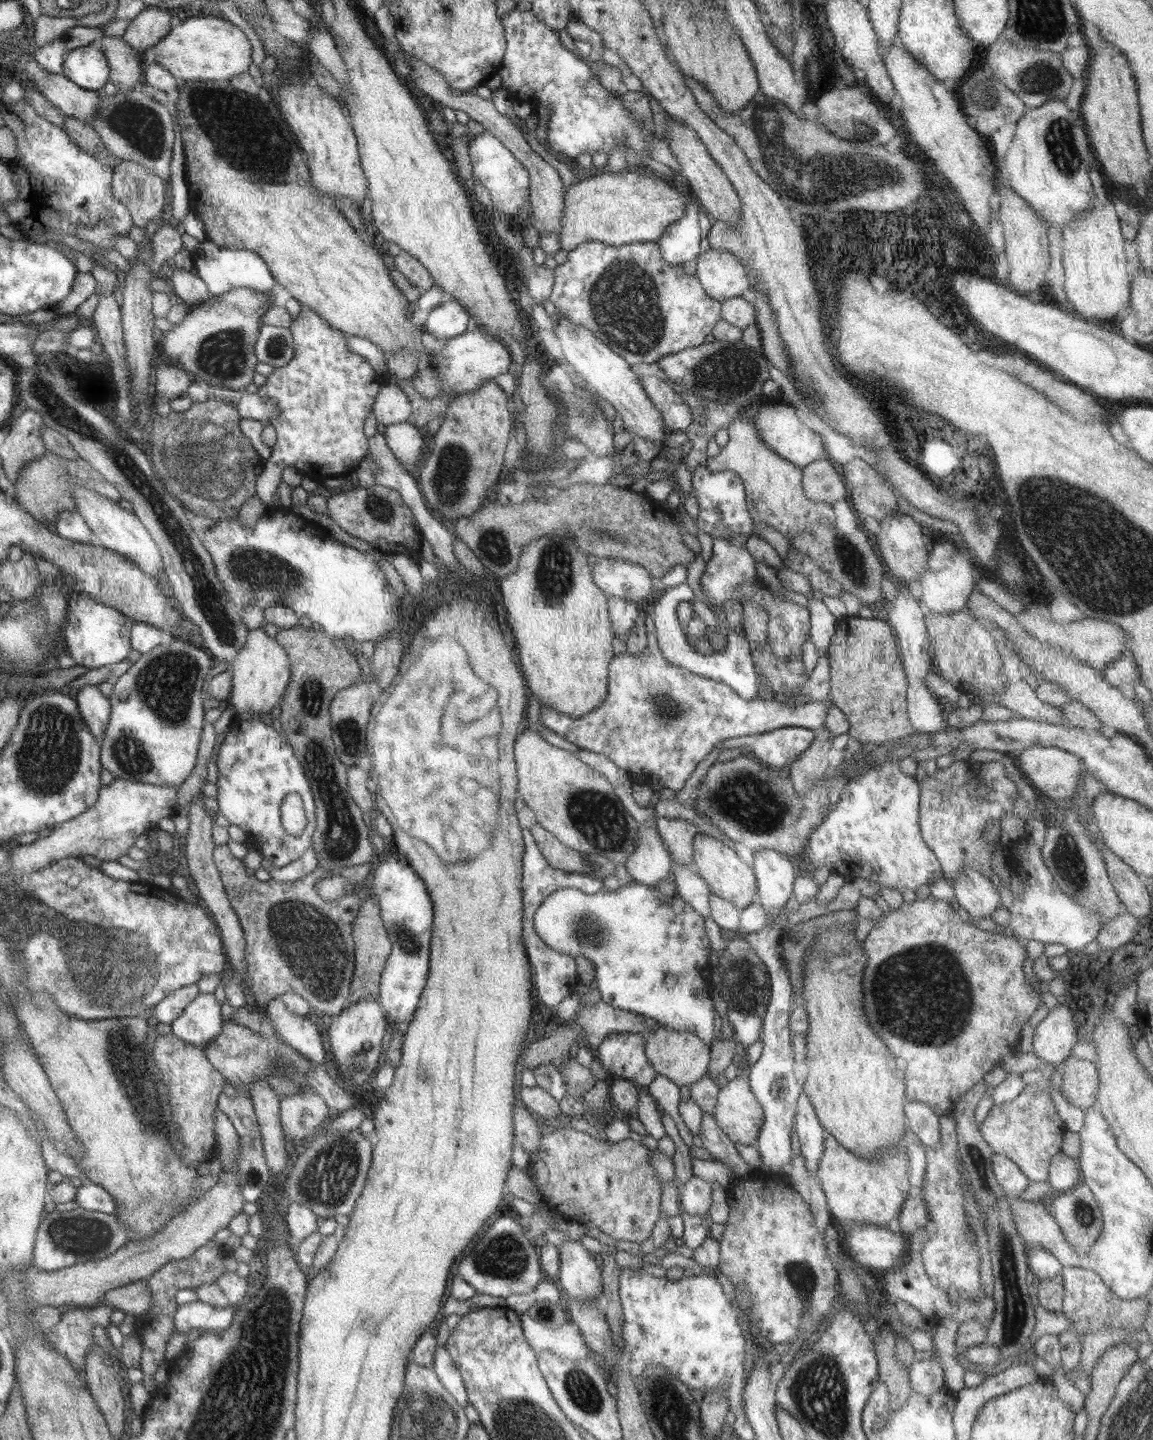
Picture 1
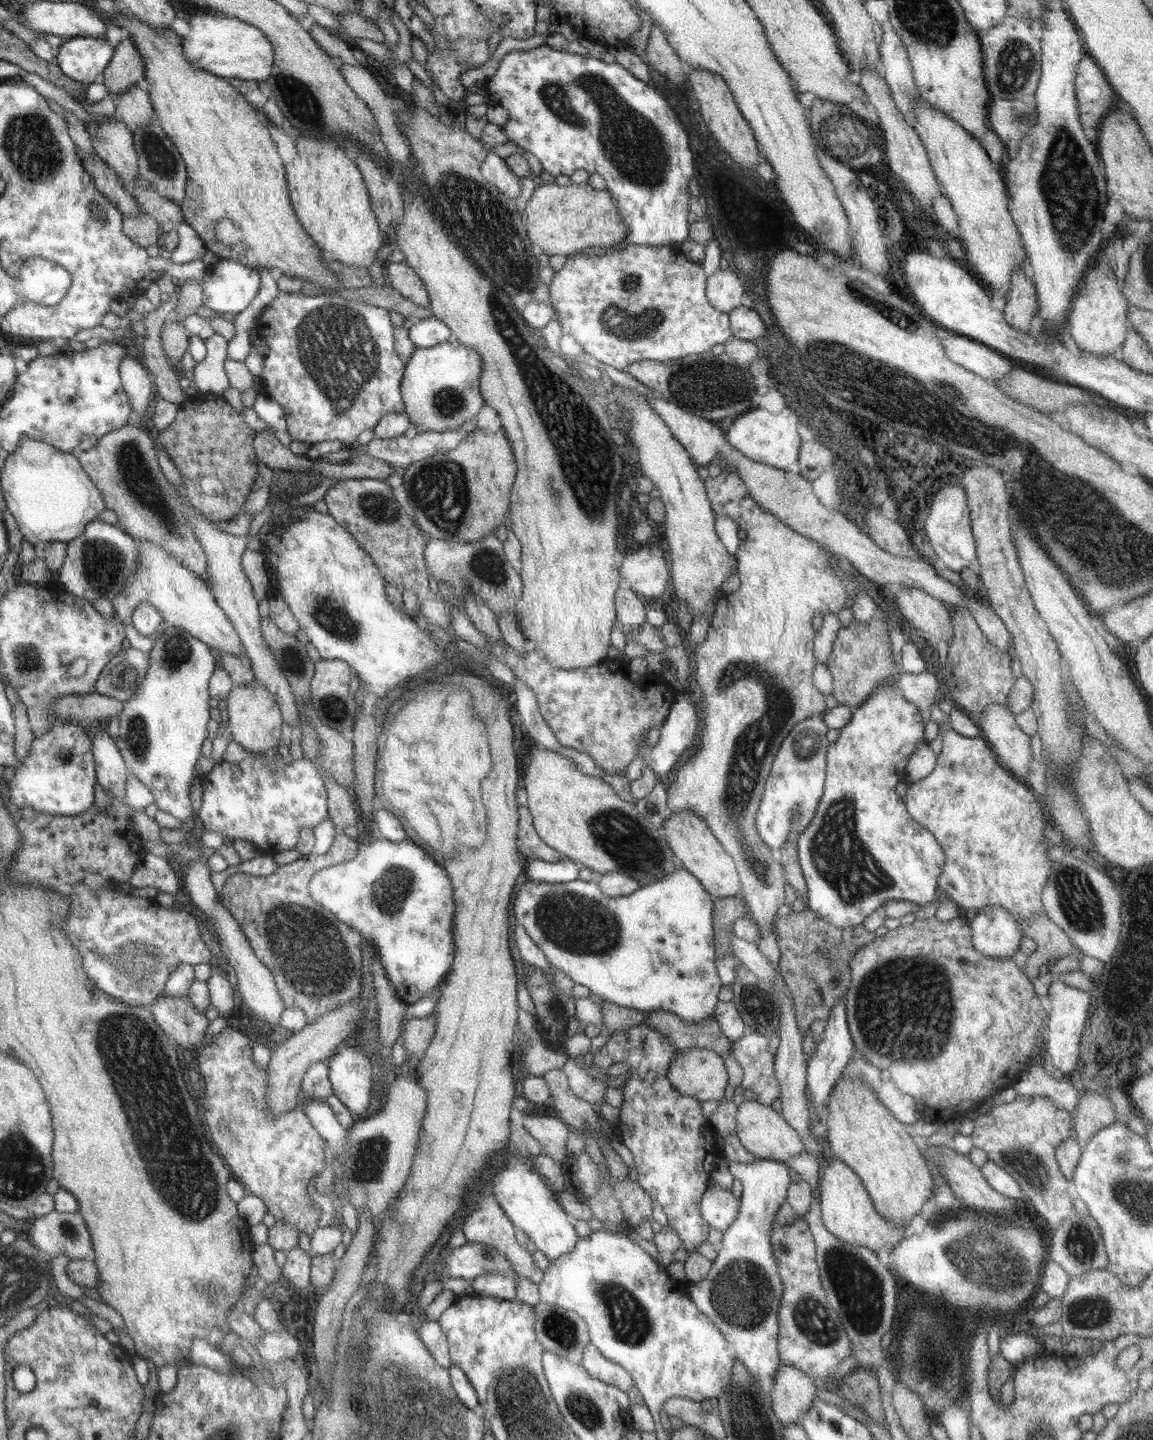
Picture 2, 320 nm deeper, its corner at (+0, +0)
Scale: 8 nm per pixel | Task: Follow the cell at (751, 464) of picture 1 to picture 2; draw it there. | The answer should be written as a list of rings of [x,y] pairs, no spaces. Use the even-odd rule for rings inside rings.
[[[723,466],[723,472],[720,475],[714,478],[708,477],[706,480],[704,480],[704,482],[706,494],[709,498],[712,510],[714,510],[716,514],[722,514],[736,522],[736,525],[746,532],[746,540],[741,540],[738,552],[735,554],[737,560],[736,574],[739,576],[740,586],[734,592],[721,595],[720,599],[715,604],[712,617],[709,619],[710,626],[706,631],[706,639],[701,645],[697,645],[696,649],[694,650],[694,678],[696,678],[696,682],[702,689],[703,694],[702,702],[699,704],[698,711],[699,717],[702,718],[702,722],[704,722],[704,728],[702,728],[702,734],[697,734],[697,738],[700,738],[700,742],[697,744],[696,754],[692,755],[688,762],[682,766],[682,768],[672,773],[667,781],[667,803],[672,813],[678,811],[692,811],[698,816],[701,816],[702,820],[704,820],[704,822],[708,825],[708,828],[710,828],[712,831],[712,834],[714,834],[720,841],[724,851],[726,851],[728,855],[732,856],[732,861],[734,861],[736,864],[736,869],[738,870],[738,874],[740,874],[740,896],[743,898],[745,904],[749,908],[749,916],[753,918],[754,922],[756,922],[759,930],[761,931],[761,936],[760,940],[758,940],[759,942],[757,947],[769,958],[769,961],[773,964],[775,973],[777,974],[777,978],[775,978],[775,982],[773,982],[772,986],[775,990],[775,995],[781,1010],[781,1016],[779,1034],[777,1035],[777,1041],[774,1044],[773,1050],[775,1053],[775,1075],[780,1083],[781,1093],[776,1102],[780,1102],[782,1109],[781,1115],[784,1117],[784,1120],[786,1120],[786,1122],[792,1126],[792,1128],[795,1128],[799,1132],[798,1136],[800,1136],[800,1140],[802,1140],[802,1144],[804,1144],[805,1154],[818,1154],[819,1157],[822,1157],[827,1155],[828,1150],[826,1142],[824,1141],[824,1138],[814,1137],[814,1135],[812,1135],[810,1132],[811,1119],[810,1110],[808,1109],[809,1103],[807,1098],[806,1080],[807,1055],[805,1055],[804,1051],[802,1051],[802,1041],[805,1032],[802,1032],[799,1029],[799,1024],[797,1023],[795,1015],[796,1008],[793,1004],[793,999],[791,996],[789,996],[791,992],[789,987],[785,984],[785,981],[783,980],[783,977],[778,969],[781,952],[779,949],[779,944],[777,943],[777,937],[774,932],[773,924],[776,920],[778,908],[784,905],[786,901],[784,878],[782,874],[783,865],[774,860],[772,850],[765,844],[764,841],[761,840],[756,828],[755,819],[761,798],[763,797],[765,791],[766,779],[771,771],[771,764],[777,755],[777,751],[780,750],[781,742],[788,736],[788,733],[792,730],[792,727],[797,722],[802,722],[805,718],[810,718],[812,715],[822,714],[828,709],[825,701],[825,694],[822,694],[822,692],[820,692],[820,690],[814,686],[814,682],[812,680],[812,672],[814,672],[815,666],[817,665],[817,660],[815,659],[813,653],[815,648],[815,636],[817,634],[814,633],[814,628],[812,627],[812,618],[814,618],[816,614],[825,615],[829,612],[834,614],[846,608],[846,606],[850,604],[853,589],[849,583],[842,582],[842,578],[840,578],[840,568],[842,573],[842,567],[848,568],[848,566],[843,564],[841,561],[838,561],[837,566],[840,567],[837,567],[837,570],[839,569],[839,572],[834,571],[830,565],[830,562],[832,562],[832,557],[834,556],[826,547],[824,547],[824,545],[820,545],[820,543],[816,543],[812,541],[812,539],[808,539],[796,533],[796,531],[784,525],[779,518],[776,518],[769,512],[762,510],[762,507],[755,500],[751,499],[747,486],[742,482],[740,475],[738,475],[736,471],[732,471],[730,468]]]

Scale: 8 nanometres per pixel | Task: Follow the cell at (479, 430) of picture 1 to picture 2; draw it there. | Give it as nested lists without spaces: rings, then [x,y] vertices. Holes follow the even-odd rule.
[[[472,426],[468,437],[446,453],[437,453],[428,458],[412,462],[402,472],[403,485],[408,492],[408,502],[414,511],[414,518],[420,530],[430,537],[448,542],[476,542],[488,534],[495,534],[504,520],[506,512],[511,508],[511,489],[514,488],[515,474],[518,472],[515,450],[507,431],[500,428],[493,435],[487,435],[484,430]]]

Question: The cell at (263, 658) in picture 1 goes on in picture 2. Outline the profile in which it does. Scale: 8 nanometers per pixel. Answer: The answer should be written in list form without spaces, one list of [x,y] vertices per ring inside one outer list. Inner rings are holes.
[[[255,680],[248,686],[234,686],[226,698],[231,730],[231,740],[237,742],[248,752],[268,752],[277,748],[282,734],[282,710],[278,699],[264,684]]]

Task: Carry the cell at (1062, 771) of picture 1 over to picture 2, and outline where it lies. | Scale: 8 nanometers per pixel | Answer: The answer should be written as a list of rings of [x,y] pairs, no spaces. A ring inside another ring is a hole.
[[[989,704],[982,720],[976,720],[982,738],[997,754],[999,762],[1023,781],[1030,766],[1030,739],[1015,721],[1015,715],[1004,705]]]

